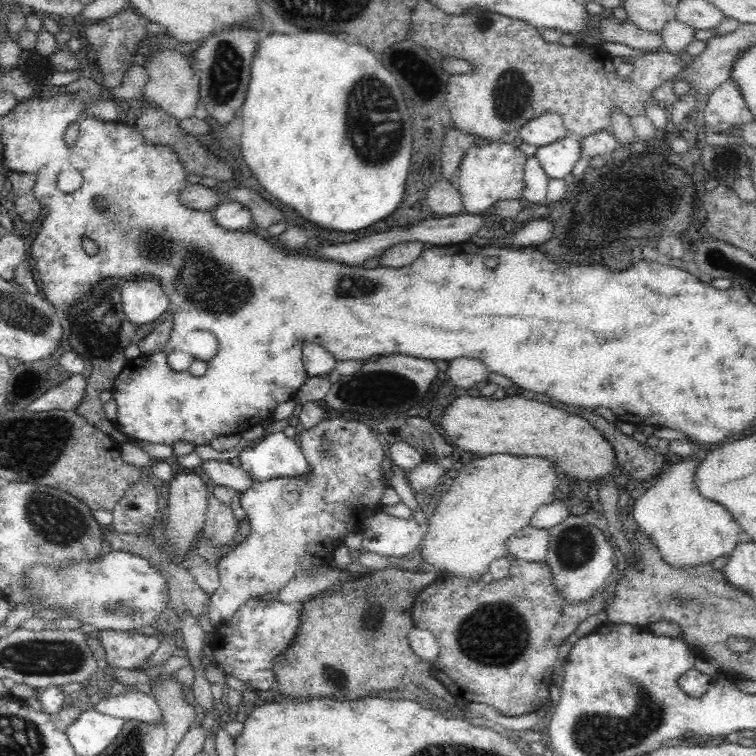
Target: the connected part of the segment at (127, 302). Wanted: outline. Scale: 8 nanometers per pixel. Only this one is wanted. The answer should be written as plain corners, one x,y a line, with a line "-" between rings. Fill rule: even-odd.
154,280
124,281
121,290
123,311
132,324
152,323
169,309
168,295

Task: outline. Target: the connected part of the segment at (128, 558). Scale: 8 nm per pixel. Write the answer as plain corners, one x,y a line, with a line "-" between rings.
110,551
101,559
84,562
72,568
62,567
60,572
36,566
26,572
26,577
30,577
30,583
36,593
35,599
42,601
44,608
56,612
64,611
67,618
79,620
82,625
90,624
102,631
126,632
141,626
157,626
159,615
165,612
169,605
168,585
164,576
152,567
152,563
130,552

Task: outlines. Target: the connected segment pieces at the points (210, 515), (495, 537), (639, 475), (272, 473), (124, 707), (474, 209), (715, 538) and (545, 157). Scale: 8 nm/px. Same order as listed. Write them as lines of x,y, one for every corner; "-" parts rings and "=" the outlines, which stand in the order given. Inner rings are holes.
209,497
209,506
205,515
204,537
215,548
227,550
233,544
234,536
238,530
236,517
230,507
225,506
215,498
=
487,455
472,459
463,471
454,476
450,489
440,498
440,504
429,520
428,530
422,542
424,546
418,554
424,554
426,562
438,566
438,570
448,572
448,576
455,576
459,580
478,582
480,577
489,571
490,563
494,559
508,555
507,541
519,529
530,525
534,514
545,505
555,502
554,494
565,490
566,478
554,472
554,462
537,457
515,457
512,455
=
576,408
576,410
578,410
578,415
589,421
613,445
618,465
630,478
636,478
636,482
642,483
660,475
665,462
659,452
656,453
645,444
635,441
631,436
624,435
616,423
608,423
600,415
594,414
594,409
580,410
580,408
=
282,431
262,437
255,446
244,447
238,458
240,468
254,483
276,478
300,478
310,472
297,438
286,437
=
128,691
115,697
109,695
101,699
96,698
93,708
125,721
140,720
153,723
161,719
159,706
154,697
140,691
=
504,141
488,145
470,145
459,161
456,183
459,186
463,210
468,215
478,215
501,200
520,199
523,193
523,174
527,156
519,147
=
678,462
670,466
633,507
631,518
641,526
642,532
650,534
662,557
672,565
694,567
706,560
730,556
738,544
751,542
750,536
724,506
706,500
698,492
695,480
698,466
698,462
=
570,136
537,148
535,156
549,178
562,179
572,172
574,164
581,157
581,146

